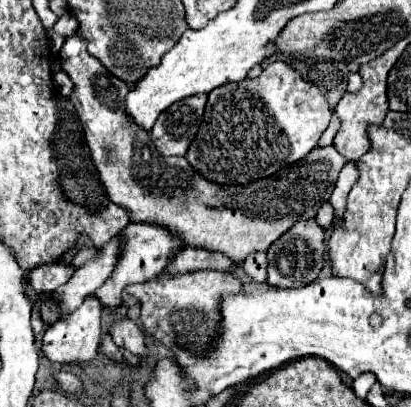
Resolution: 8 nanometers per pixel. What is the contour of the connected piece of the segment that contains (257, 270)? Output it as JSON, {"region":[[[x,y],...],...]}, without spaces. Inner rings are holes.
{"region":[[[255,252],[249,258],[245,258],[243,268],[255,282],[265,282],[265,278],[267,278],[267,256],[265,256],[265,252]]]}

